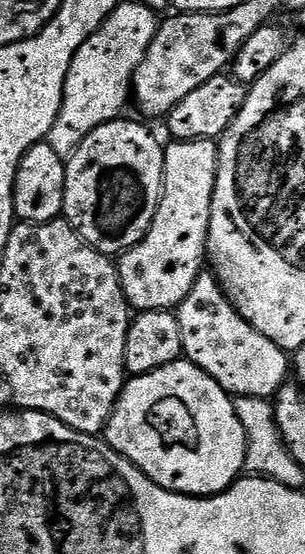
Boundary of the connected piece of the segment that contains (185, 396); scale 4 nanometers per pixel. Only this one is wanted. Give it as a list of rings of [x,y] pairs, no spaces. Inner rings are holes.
[[[186,360],[157,368],[148,374],[137,374],[119,393],[117,404],[107,422],[105,441],[161,488],[197,498],[222,494],[244,473],[247,447],[245,428],[241,428],[241,420],[237,418],[232,399],[232,395],[226,394],[217,380]]]

